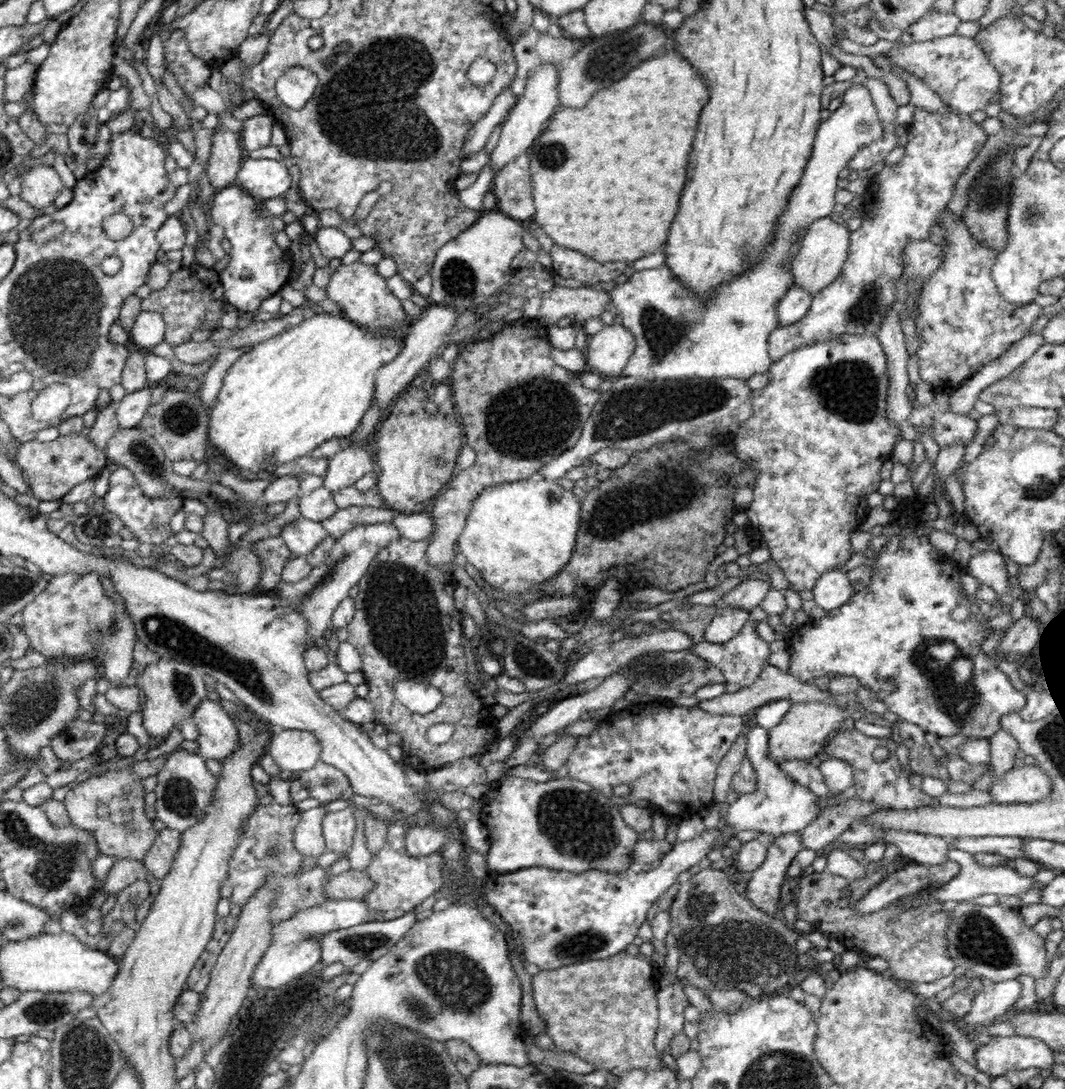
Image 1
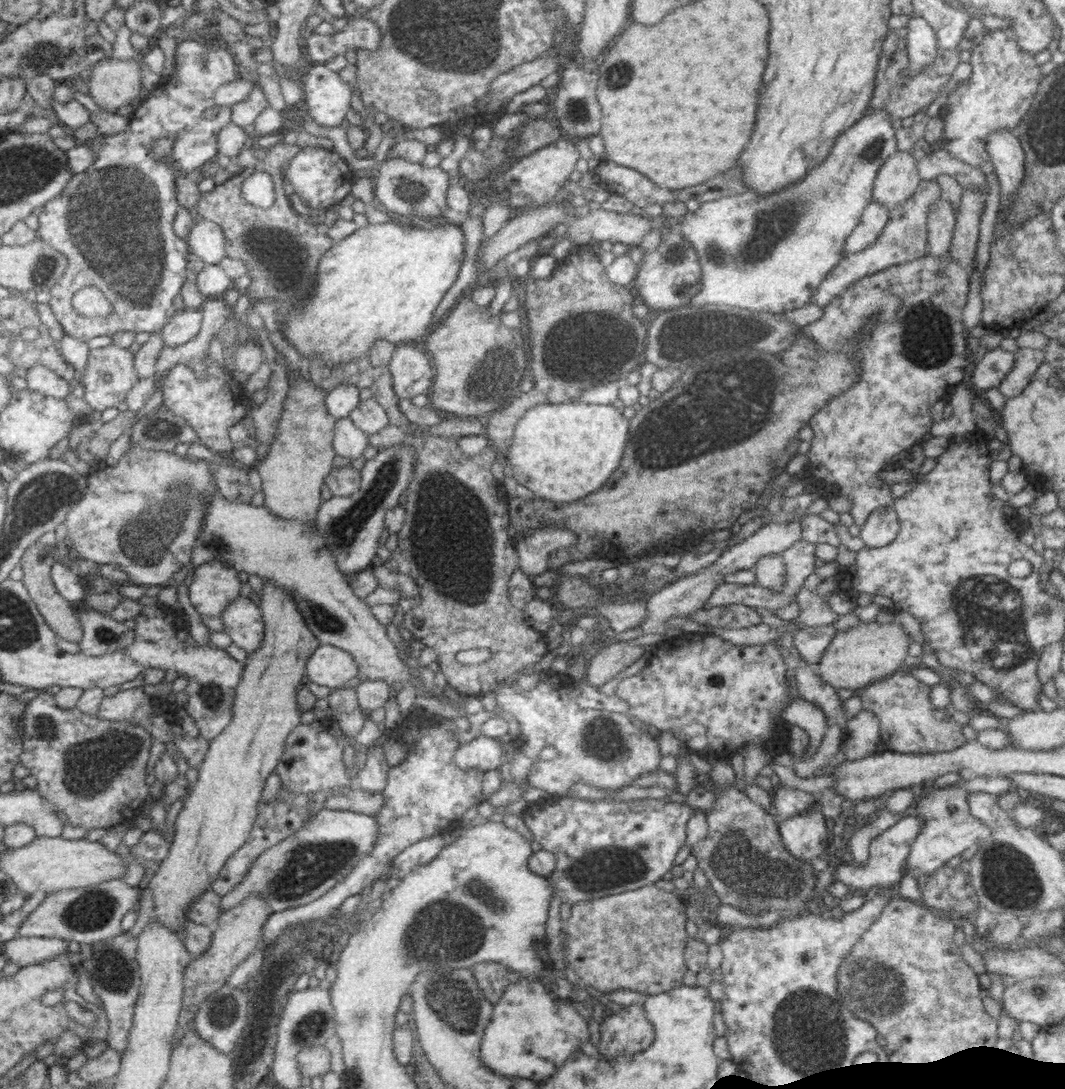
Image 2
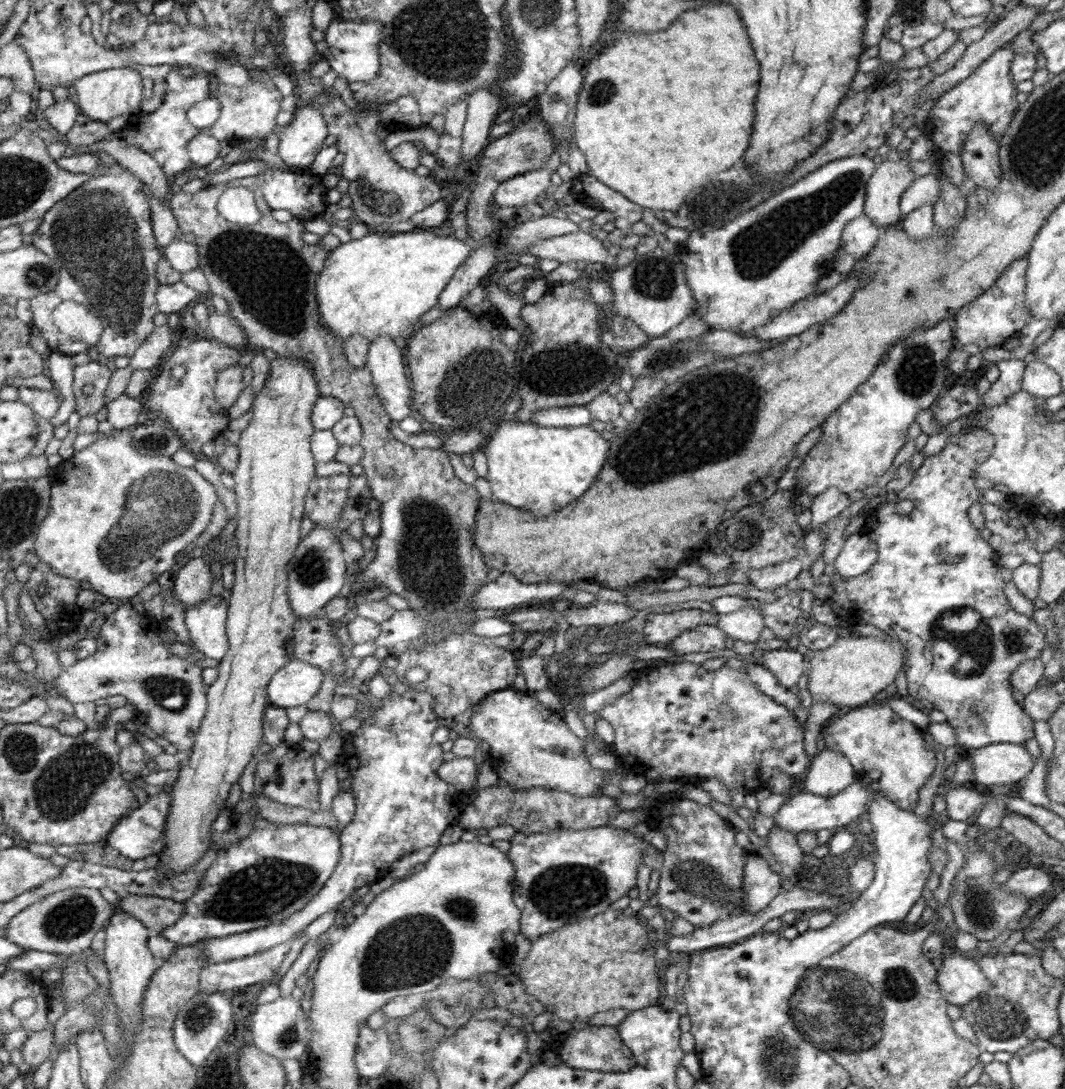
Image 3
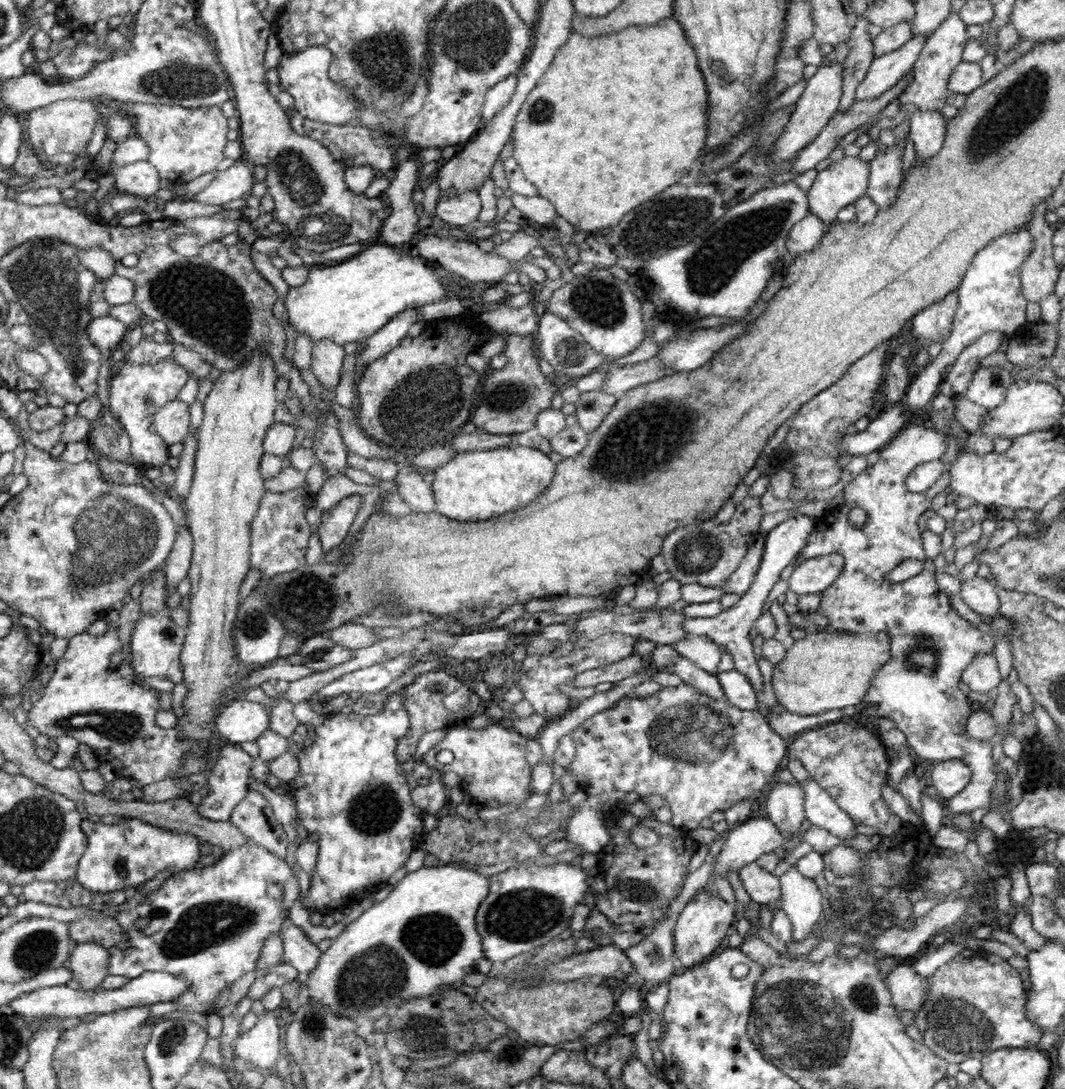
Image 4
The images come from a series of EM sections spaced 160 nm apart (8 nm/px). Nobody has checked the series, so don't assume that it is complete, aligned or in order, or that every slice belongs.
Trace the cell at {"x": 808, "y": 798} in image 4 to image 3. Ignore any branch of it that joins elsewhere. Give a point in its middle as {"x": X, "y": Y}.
{"x": 739, "y": 997}

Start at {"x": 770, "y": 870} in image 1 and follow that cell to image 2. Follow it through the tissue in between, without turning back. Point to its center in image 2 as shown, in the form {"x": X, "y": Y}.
{"x": 806, "y": 837}

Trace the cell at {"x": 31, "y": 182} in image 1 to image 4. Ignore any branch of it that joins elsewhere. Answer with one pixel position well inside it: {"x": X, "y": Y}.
{"x": 58, "y": 133}

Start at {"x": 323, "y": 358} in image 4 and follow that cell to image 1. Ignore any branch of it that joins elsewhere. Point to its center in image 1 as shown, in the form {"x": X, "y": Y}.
{"x": 352, "y": 463}

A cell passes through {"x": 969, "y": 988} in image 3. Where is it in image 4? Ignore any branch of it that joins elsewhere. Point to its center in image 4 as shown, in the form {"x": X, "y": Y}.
{"x": 909, "y": 991}

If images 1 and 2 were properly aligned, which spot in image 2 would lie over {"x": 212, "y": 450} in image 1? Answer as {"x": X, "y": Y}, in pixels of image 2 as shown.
{"x": 268, "y": 362}

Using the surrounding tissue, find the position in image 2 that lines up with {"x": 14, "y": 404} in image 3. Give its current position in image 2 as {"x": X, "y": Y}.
{"x": 34, "y": 391}

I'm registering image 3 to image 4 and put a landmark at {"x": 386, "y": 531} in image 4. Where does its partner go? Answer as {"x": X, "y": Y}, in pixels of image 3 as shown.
{"x": 433, "y": 503}

